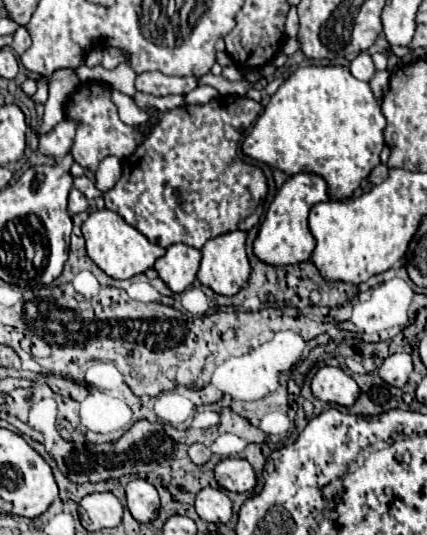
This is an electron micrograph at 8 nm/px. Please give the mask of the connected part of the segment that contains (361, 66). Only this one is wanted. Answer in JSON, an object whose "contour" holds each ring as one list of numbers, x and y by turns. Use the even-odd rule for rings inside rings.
{"contour":[[362,52,358,54,350,64,348,64,350,72,354,78,362,80,362,82,370,82,374,78,374,64,372,64,372,58,368,52]]}

